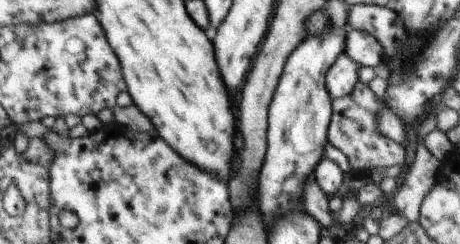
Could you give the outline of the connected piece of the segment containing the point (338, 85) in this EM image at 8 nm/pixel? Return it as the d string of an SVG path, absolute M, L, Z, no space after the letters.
M345 51L332 64L325 77L326 87L332 99L348 95L359 82L359 63Z

